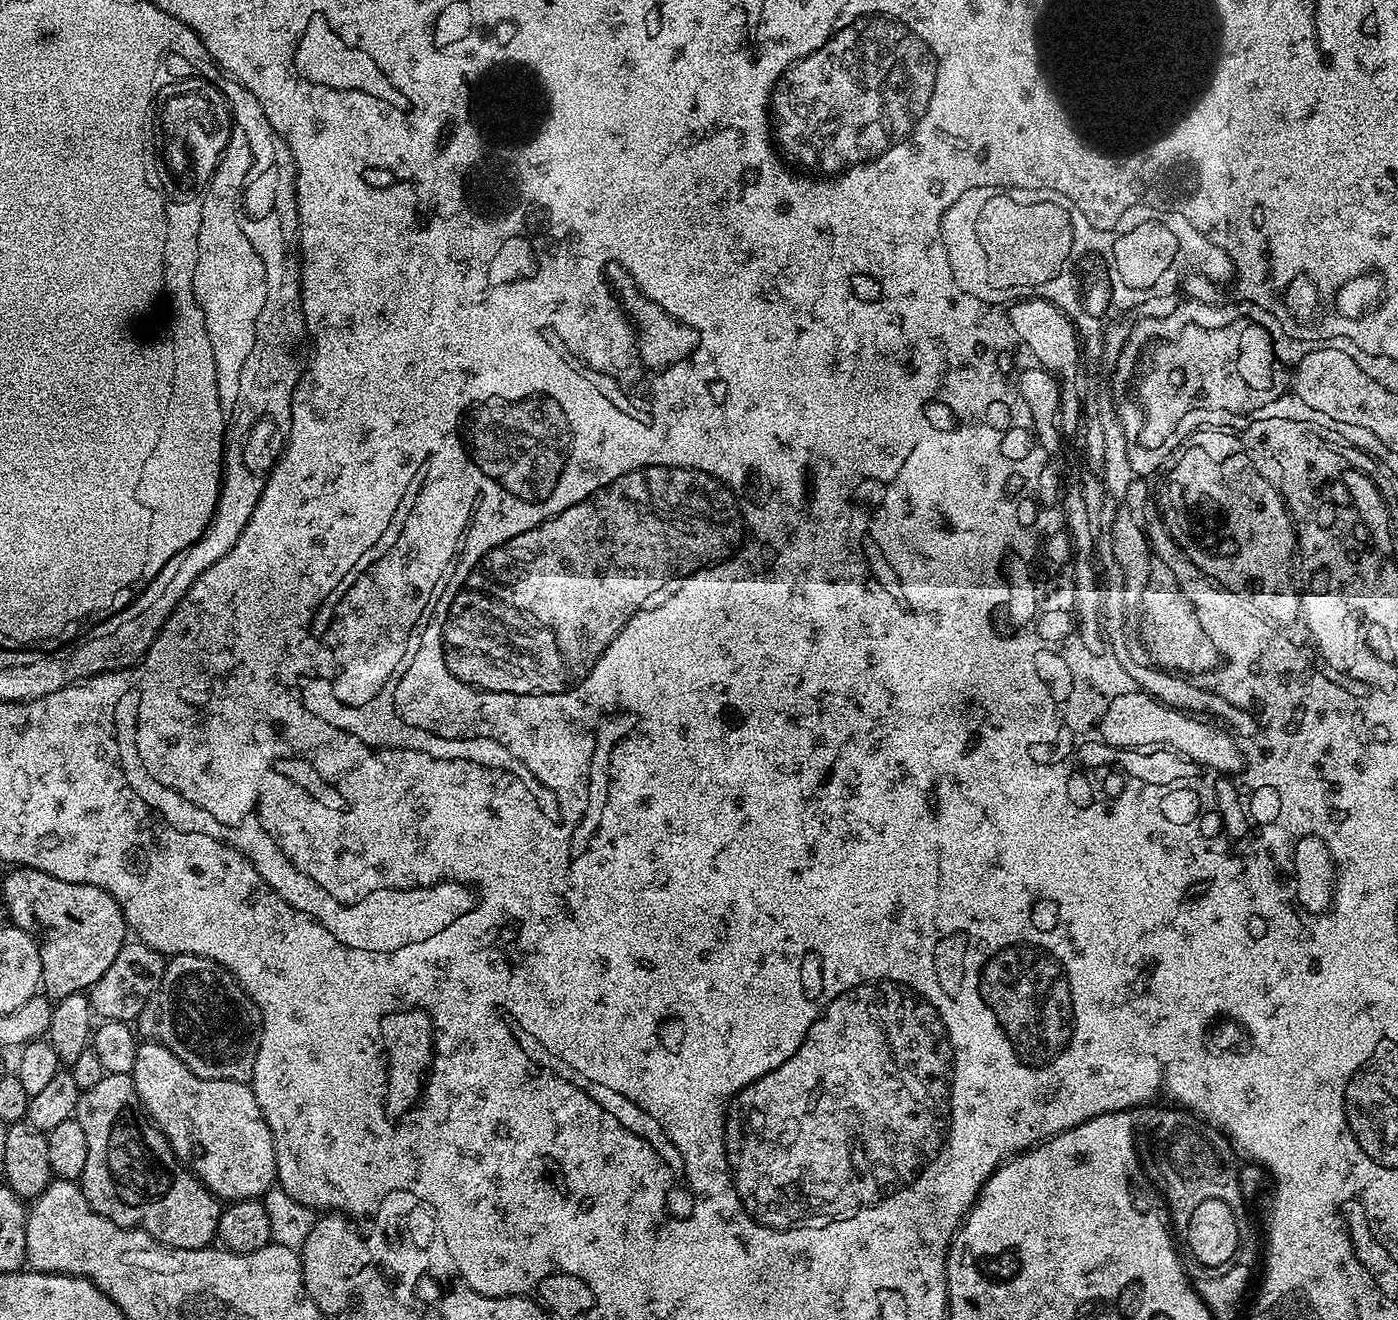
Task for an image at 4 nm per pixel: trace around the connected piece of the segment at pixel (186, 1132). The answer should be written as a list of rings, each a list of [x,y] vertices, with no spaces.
[[[151,1042],[141,1043],[137,1047],[130,1075],[148,1119],[166,1137],[180,1163],[193,1176],[199,1178],[211,1190],[213,1196],[224,1202],[255,1200],[263,1197],[264,1193],[277,1183],[276,1147],[272,1131],[268,1129],[248,1084],[239,1084],[233,1080],[198,1078],[165,1044]]]

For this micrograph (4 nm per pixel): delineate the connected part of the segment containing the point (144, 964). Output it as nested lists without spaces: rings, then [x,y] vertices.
[[[125,942],[122,950],[118,950],[118,958],[110,962],[110,970],[98,978],[98,982],[90,989],[93,1013],[101,1021],[122,1020],[135,1021],[139,1016],[142,1006],[158,990],[158,986],[164,977],[165,957],[155,952],[150,946],[139,942]]]

